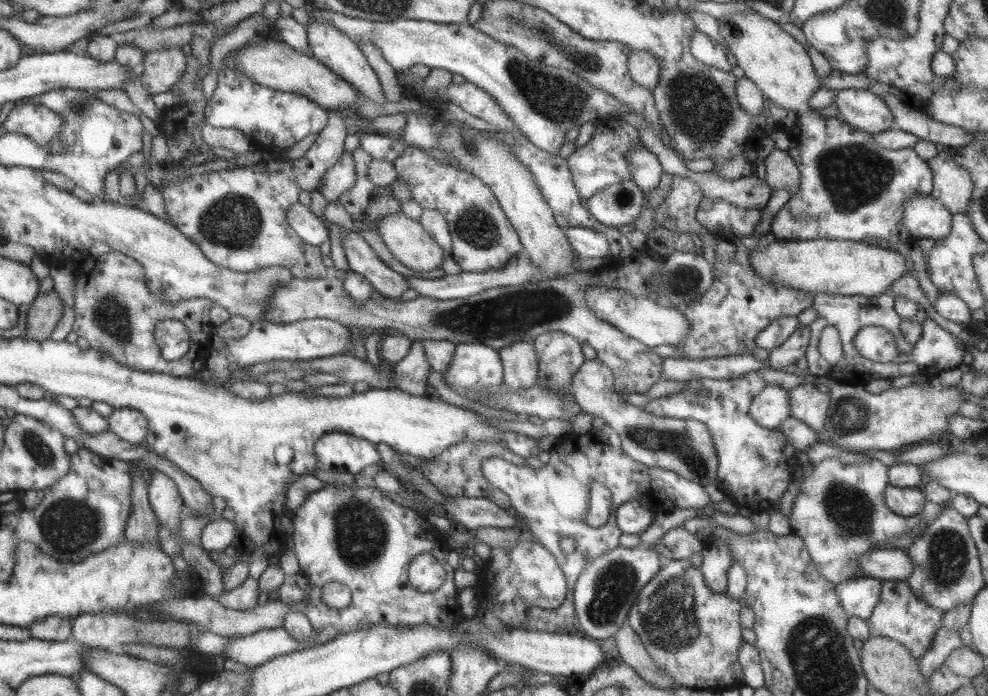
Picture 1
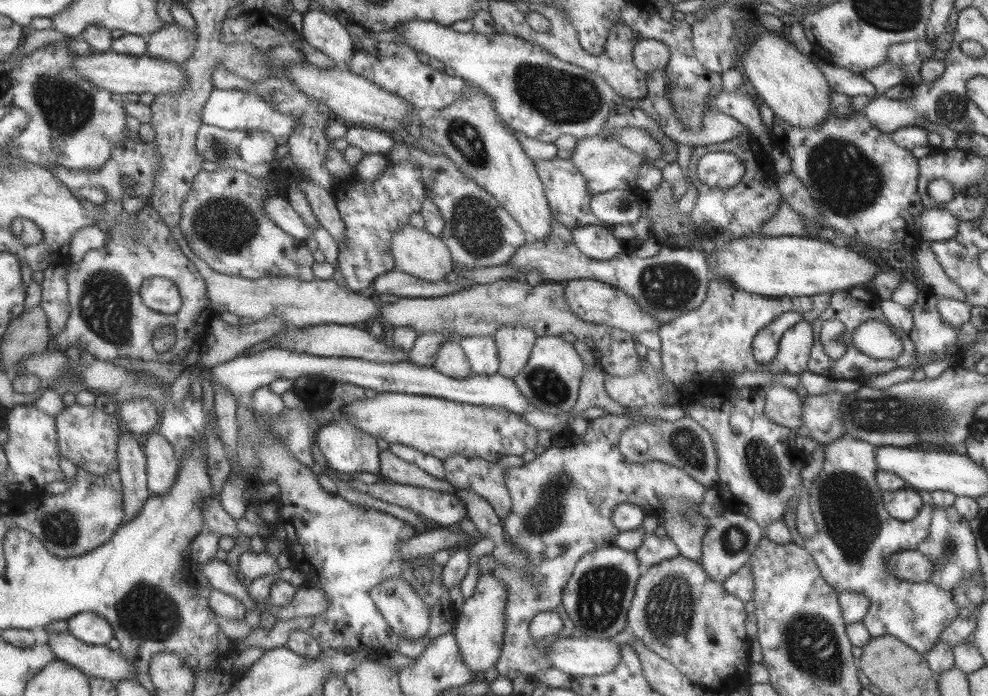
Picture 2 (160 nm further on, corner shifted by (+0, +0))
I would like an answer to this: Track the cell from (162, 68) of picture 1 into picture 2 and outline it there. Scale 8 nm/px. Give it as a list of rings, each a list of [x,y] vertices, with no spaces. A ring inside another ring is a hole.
[[[177,23],[164,25],[146,37],[146,53],[183,66],[193,53],[197,37],[196,28],[186,29]]]

